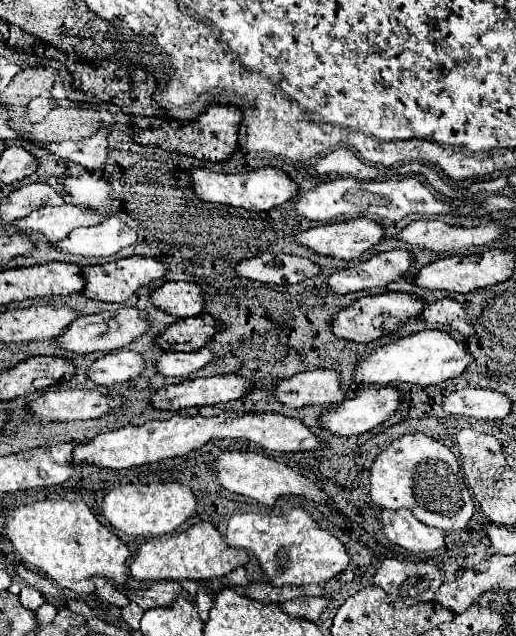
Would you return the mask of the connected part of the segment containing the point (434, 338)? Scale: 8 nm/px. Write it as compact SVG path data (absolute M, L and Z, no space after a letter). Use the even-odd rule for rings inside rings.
M420 331L410 337L398 337L390 341L388 345L382 345L374 351L370 351L366 357L356 361L352 381L356 383L370 383L370 385L398 385L398 383L410 383L410 385L436 385L450 377L460 375L474 359L460 343L456 343L448 333L442 331Z

